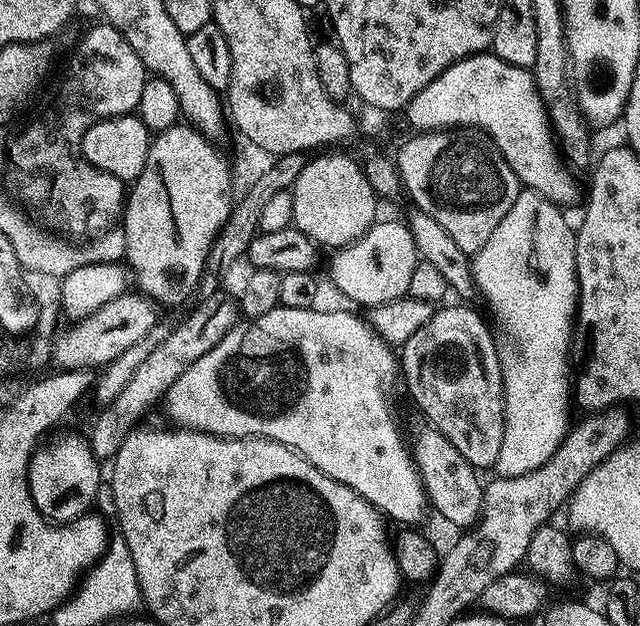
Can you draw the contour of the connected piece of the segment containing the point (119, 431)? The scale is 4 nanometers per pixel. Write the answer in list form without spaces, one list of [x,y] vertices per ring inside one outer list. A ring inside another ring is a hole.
[[[218,292],[209,298],[201,298],[199,304],[183,322],[176,323],[171,336],[167,336],[167,340],[163,340],[163,344],[154,348],[147,360],[143,360],[143,364],[131,372],[131,380],[127,380],[123,392],[119,392],[119,396],[115,396],[115,400],[108,403],[102,409],[105,411],[94,420],[93,427],[87,433],[87,441],[98,460],[113,459],[144,410],[152,402],[158,403],[171,384],[175,384],[175,380],[179,380],[179,376],[183,376],[183,372],[187,372],[187,368],[191,368],[199,356],[207,356],[207,352],[211,352],[211,348],[215,348],[215,344],[219,344],[219,340],[223,340],[223,336],[227,336],[227,332],[238,325],[239,306],[232,297]]]

